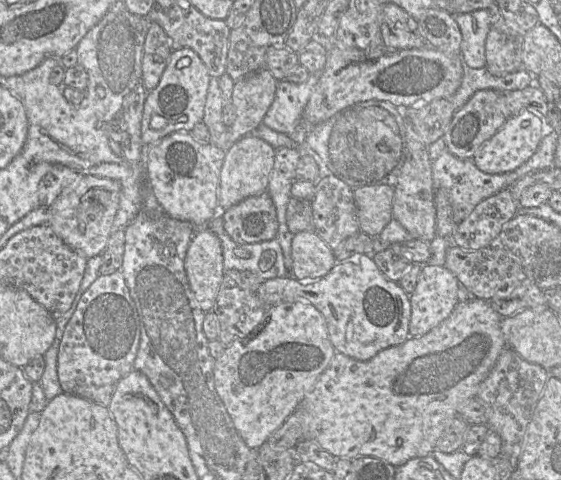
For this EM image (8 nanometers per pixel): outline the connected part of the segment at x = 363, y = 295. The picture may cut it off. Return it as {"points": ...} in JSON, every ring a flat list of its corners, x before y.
{"points":[[372,255,337,261,324,277,315,281,299,281,292,275,267,279,259,287,258,294,267,308,285,302,310,302,324,316,335,351,359,361,368,361,381,350,402,344,409,337,410,297,398,282,388,279,381,272]]}

